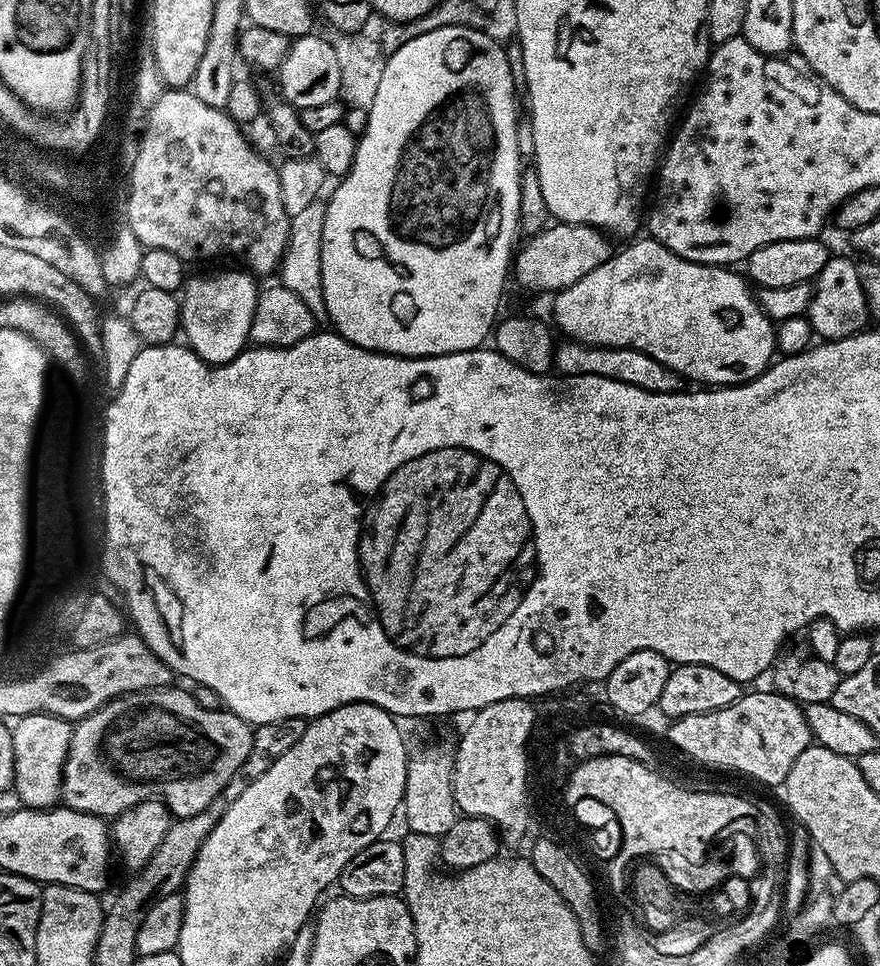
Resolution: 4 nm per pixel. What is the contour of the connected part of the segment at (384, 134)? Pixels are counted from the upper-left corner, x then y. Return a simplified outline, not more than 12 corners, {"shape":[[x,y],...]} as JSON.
{"shape":[[442,26],[385,59],[326,200],[331,327],[493,335],[520,228],[512,64]]}

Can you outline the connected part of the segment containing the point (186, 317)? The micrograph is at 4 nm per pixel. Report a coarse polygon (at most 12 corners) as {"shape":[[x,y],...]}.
{"shape":[[247,271],[189,275],[183,339],[213,366],[249,343],[258,295]]}

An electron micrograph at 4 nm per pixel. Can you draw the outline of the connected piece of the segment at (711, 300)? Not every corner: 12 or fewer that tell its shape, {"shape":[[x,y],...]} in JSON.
{"shape":[[631,241],[555,293],[565,337],[704,386],[757,380],[749,281]]}

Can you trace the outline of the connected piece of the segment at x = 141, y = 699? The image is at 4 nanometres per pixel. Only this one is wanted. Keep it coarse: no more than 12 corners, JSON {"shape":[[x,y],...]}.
{"shape":[[176,687],[73,727],[67,807],[206,810],[253,725]]}

